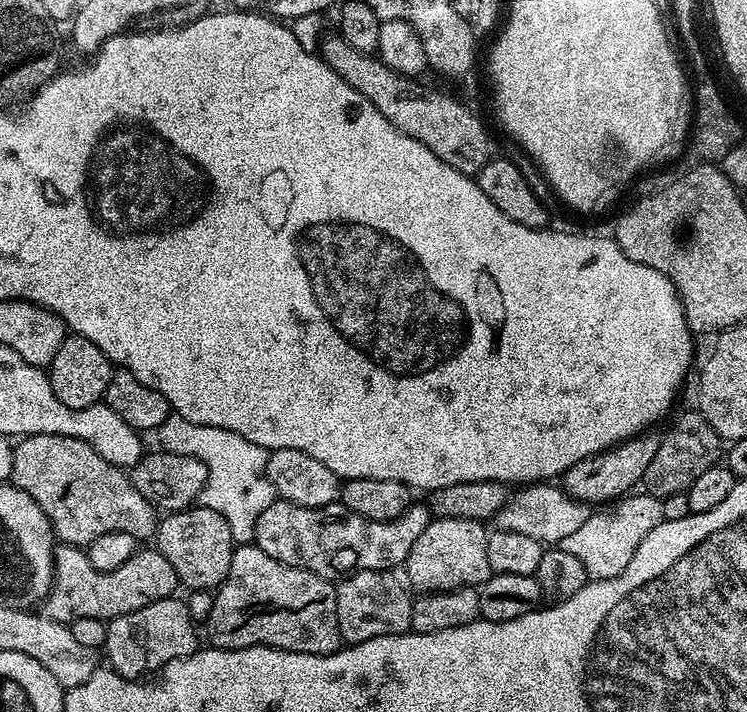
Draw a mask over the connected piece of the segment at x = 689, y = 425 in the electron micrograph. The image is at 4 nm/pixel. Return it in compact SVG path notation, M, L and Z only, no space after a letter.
M699 410L684 412L673 422L672 429L660 436L658 454L654 454L654 458L650 458L650 466L646 466L643 491L657 498L687 493L688 487L699 476L706 474L706 470L717 467L721 456L722 441L710 422L706 422Z

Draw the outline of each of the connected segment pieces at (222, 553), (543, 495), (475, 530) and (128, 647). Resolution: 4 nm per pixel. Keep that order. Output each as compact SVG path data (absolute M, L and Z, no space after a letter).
M203 506L168 512L159 521L154 537L155 547L171 562L176 577L188 590L215 590L228 579L234 541L230 526L222 514Z
M533 482L515 491L508 503L496 511L495 527L514 534L526 534L545 546L559 546L562 538L570 538L570 534L574 534L574 530L579 530L582 522L588 520L590 508L569 496L563 487L556 485L555 488L554 485L552 482Z
M466 518L429 519L426 530L422 530L418 542L410 550L406 561L408 580L420 594L449 592L455 588L479 586L493 575L490 562L486 558L489 529L479 520Z
M176 599L150 602L150 606L142 606L142 610L107 621L108 633L103 651L108 652L111 671L128 680L140 680L147 677L144 676L147 672L159 673L173 660L181 660L197 651L197 621L192 619L187 603Z

